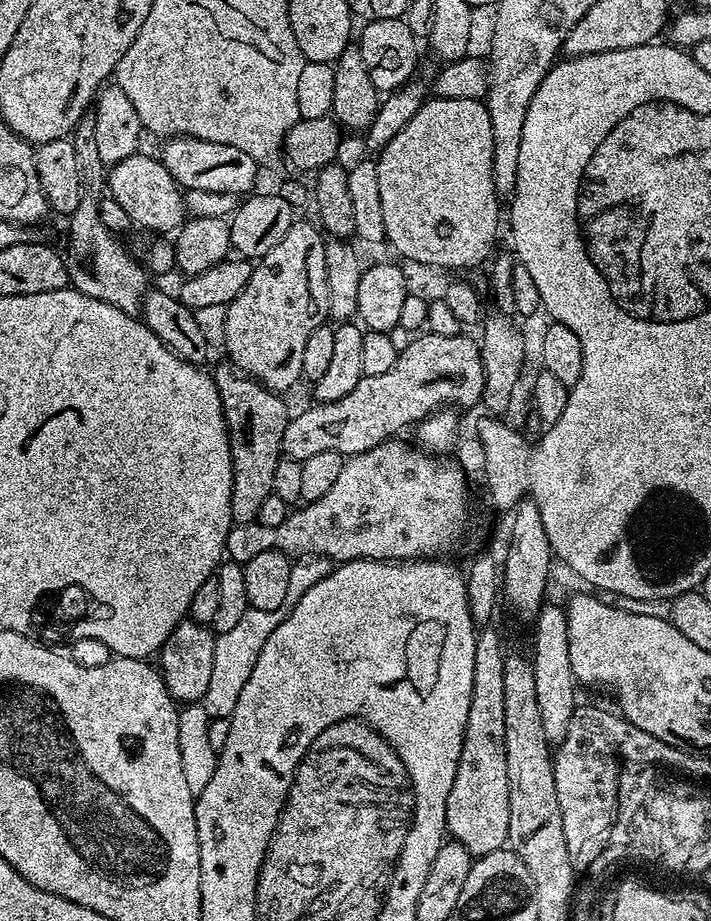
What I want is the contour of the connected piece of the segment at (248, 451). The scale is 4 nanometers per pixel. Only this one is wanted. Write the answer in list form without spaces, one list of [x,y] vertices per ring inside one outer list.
[[[224,362],[214,372],[216,389],[222,398],[224,421],[228,427],[228,445],[232,455],[232,493],[230,510],[237,524],[251,524],[258,518],[262,502],[272,492],[274,470],[282,458],[283,435],[290,419],[285,397],[244,375],[231,363]]]

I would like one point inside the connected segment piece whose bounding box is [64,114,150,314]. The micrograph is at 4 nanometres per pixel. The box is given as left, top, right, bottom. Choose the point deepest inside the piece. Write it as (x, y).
(98, 266)

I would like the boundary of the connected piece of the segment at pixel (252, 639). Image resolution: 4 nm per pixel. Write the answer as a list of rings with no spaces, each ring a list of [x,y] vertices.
[[[248,608],[242,614],[242,622],[231,630],[219,633],[214,646],[214,666],[210,673],[210,686],[206,686],[206,694],[202,701],[206,714],[213,721],[227,721],[232,715],[234,706],[238,706],[238,694],[246,687],[246,681],[258,662],[258,654],[262,654],[262,646],[266,646],[266,638],[278,630],[286,615],[284,608],[278,610],[258,610]]]

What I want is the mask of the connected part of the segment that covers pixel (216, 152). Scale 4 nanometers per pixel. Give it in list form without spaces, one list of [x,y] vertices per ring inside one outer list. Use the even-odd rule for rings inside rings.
[[[174,136],[162,153],[166,170],[184,190],[210,190],[213,194],[234,194],[244,198],[253,191],[256,184],[258,161],[250,154],[238,150],[238,146],[226,146],[222,142],[206,142],[193,136]]]

